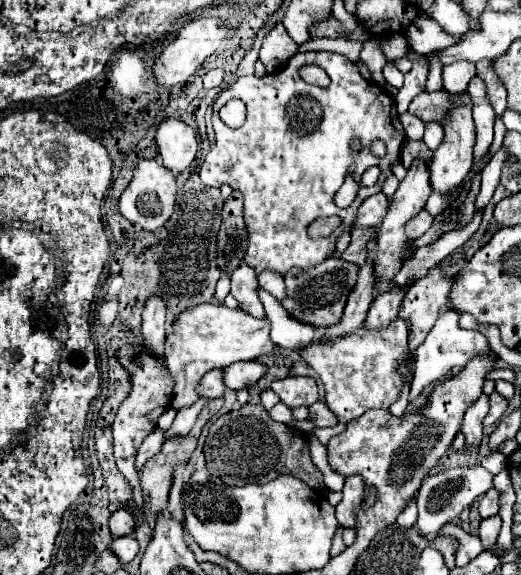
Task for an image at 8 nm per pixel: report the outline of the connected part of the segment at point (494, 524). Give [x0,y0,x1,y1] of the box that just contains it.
[479,516,501,548]

